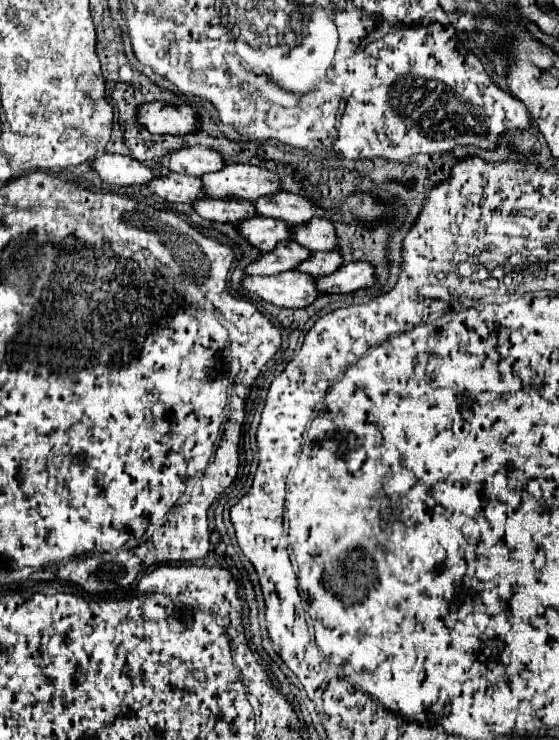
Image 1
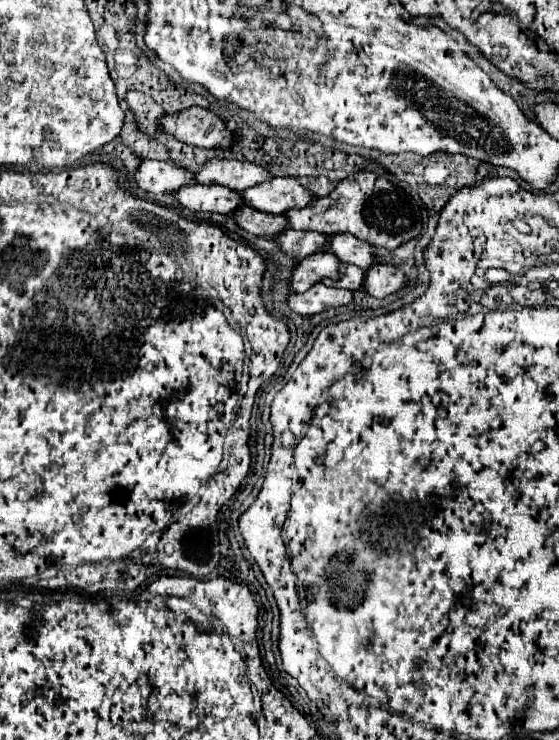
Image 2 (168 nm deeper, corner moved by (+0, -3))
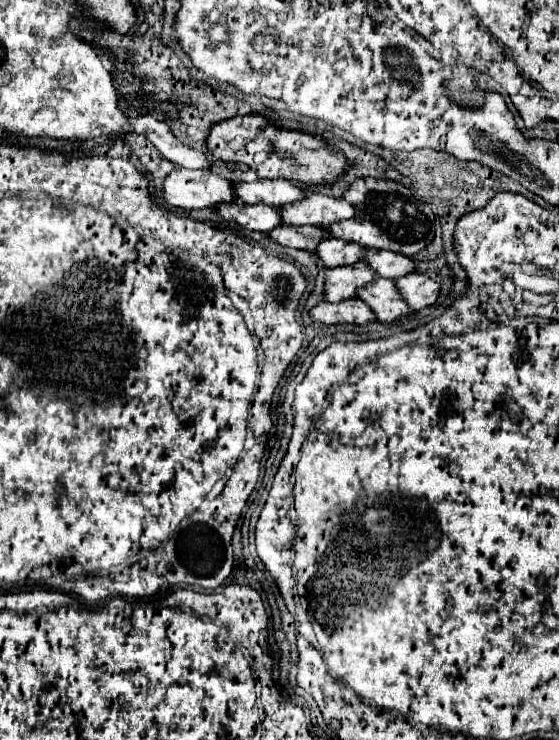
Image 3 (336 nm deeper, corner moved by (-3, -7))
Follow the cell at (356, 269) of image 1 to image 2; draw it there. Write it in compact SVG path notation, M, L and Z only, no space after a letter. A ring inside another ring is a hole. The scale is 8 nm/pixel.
M374 264L364 274L362 290L374 298L384 298L388 294L398 292L402 284L404 284L404 274L400 268L390 264Z

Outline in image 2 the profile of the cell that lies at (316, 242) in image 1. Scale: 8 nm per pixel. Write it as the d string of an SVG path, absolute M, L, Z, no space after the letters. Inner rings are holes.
M350 234L330 236L330 244L326 244L324 250L334 252L342 264L356 264L362 270L374 264L374 248Z

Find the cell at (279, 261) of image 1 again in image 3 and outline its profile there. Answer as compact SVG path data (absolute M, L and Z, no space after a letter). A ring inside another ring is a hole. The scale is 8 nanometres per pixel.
M365 262L341 268L327 268L325 300L341 302L357 298L359 288L365 288L365 284L371 284L375 278L377 272L373 272L373 268L369 268L369 264Z

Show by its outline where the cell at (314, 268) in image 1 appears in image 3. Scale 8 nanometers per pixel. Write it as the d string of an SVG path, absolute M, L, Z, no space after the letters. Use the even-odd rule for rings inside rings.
M379 278L373 284L369 284L367 288L361 288L359 298L365 300L373 308L373 312L377 314L377 318L381 322L395 322L403 316L415 314L415 310L409 308L405 304L405 300L401 298L401 294L395 286L395 280Z

